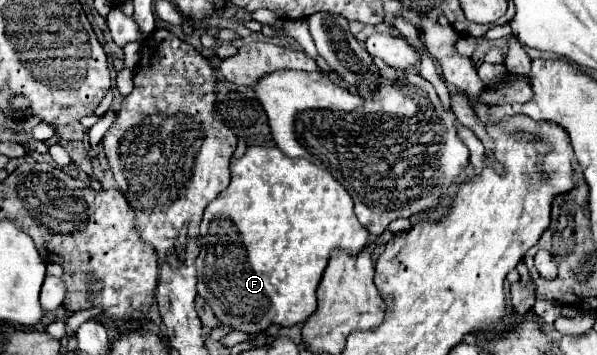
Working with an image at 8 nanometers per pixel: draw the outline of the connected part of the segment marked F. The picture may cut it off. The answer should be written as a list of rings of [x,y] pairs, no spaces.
[[[249,146],[247,152],[241,158],[231,160],[231,184],[203,212],[203,222],[201,222],[201,252],[199,252],[197,262],[195,262],[195,266],[197,266],[197,278],[199,278],[197,290],[209,302],[209,306],[213,308],[217,320],[223,322],[223,324],[229,324],[233,330],[241,330],[241,332],[249,332],[249,334],[259,334],[271,322],[275,322],[279,326],[303,324],[317,310],[317,286],[321,282],[321,276],[323,276],[325,268],[327,268],[331,250],[333,248],[343,248],[343,250],[347,250],[351,254],[357,254],[359,250],[363,250],[367,246],[369,240],[371,240],[369,232],[355,218],[353,200],[351,200],[349,192],[339,182],[335,182],[335,178],[325,168],[315,166],[313,162],[309,162],[305,158],[289,158],[277,146]]]

